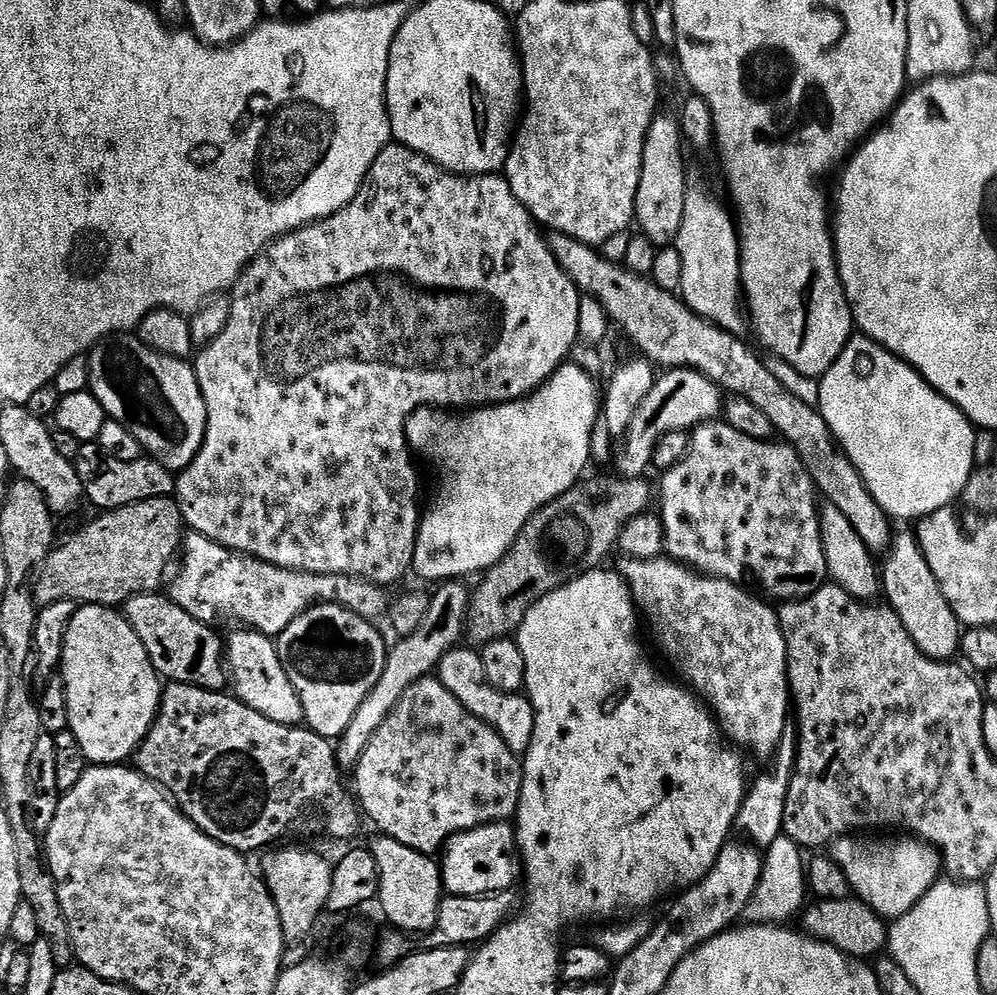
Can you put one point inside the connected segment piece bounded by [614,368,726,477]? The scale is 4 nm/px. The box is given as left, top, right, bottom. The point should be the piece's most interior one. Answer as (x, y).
(681, 399)

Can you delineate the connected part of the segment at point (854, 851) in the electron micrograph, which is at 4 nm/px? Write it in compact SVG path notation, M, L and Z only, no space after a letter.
M849 834L830 848L832 859L842 866L853 893L885 918L909 912L942 876L940 854L931 844L911 834L893 836L893 840L863 840L863 835Z

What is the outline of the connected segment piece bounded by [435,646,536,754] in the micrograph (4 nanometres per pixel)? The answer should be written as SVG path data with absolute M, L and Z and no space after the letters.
M457 646L451 648L442 658L442 662L436 667L435 675L474 714L479 720L484 720L499 736L510 750L517 754L528 751L530 742L534 738L534 722L536 721L536 711L528 700L527 695L520 692L503 692L494 686L486 678L486 670L482 666L480 652L472 646Z

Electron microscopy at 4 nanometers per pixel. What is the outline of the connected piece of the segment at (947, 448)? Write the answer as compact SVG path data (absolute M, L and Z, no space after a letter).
M854 334L846 342L842 354L838 354L834 366L830 366L830 370L826 370L826 374L819 377L819 382L820 402L818 407L822 418L826 418L826 422L830 426L830 430L835 434L840 447L844 449L844 453L848 455L850 462L854 462L854 466L858 470L858 474L866 482L870 494L878 502L878 506L882 506L882 510L888 513L889 517L895 518L897 521L900 519L916 522L923 517L934 514L938 510L955 505L963 497L966 482L970 478L973 468L977 467L978 464L978 460L976 460L977 429L957 404L952 404L941 392L936 392L931 388L923 376L908 365L905 360L898 359L890 349L878 342L874 342L869 336Z

